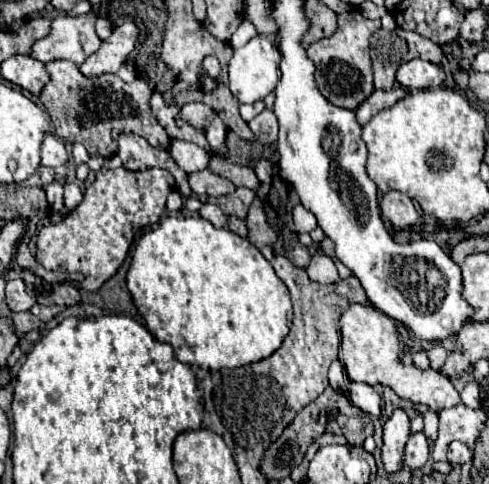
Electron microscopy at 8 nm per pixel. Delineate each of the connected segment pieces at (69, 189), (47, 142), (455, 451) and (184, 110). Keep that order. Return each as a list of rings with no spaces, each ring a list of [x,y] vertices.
[[[65,183],[65,197],[63,197],[65,207],[71,211],[71,209],[75,209],[75,207],[81,203],[81,199],[83,199],[83,193],[81,193],[79,185],[75,185],[75,183]]]
[[[47,135],[43,139],[43,149],[41,149],[41,165],[45,167],[59,167],[67,163],[67,149],[61,139],[55,135]]]
[[[451,443],[449,445],[449,463],[455,467],[455,465],[465,465],[473,459],[473,453],[463,445],[463,443]]]
[[[187,103],[181,107],[181,119],[201,131],[207,129],[207,125],[213,121],[213,117],[215,117],[213,109],[205,107],[205,103]]]

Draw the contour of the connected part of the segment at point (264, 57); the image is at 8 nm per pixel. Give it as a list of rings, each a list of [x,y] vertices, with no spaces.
[[[255,35],[247,45],[235,49],[235,55],[229,63],[229,87],[231,93],[237,97],[237,101],[239,103],[263,101],[277,87],[277,81],[281,77],[279,61],[281,61],[281,53],[275,41],[265,35]]]

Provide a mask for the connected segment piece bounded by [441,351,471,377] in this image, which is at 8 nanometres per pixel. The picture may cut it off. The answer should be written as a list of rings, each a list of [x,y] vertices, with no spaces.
[[[453,351],[453,353],[449,353],[447,363],[445,363],[445,367],[443,367],[441,371],[443,371],[447,377],[453,377],[453,375],[459,375],[461,371],[465,371],[469,365],[471,365],[471,363],[463,357],[463,353]]]

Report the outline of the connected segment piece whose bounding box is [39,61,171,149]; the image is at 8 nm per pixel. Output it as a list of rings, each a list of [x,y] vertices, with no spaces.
[[[49,61],[45,65],[49,73],[49,83],[43,87],[39,99],[47,107],[55,133],[67,143],[77,143],[85,125],[93,121],[113,121],[113,139],[121,133],[135,133],[145,137],[153,147],[167,149],[171,139],[165,129],[157,123],[149,107],[149,95],[153,93],[147,81],[135,79],[131,83],[121,81],[117,75],[101,75],[101,77],[85,77],[79,67],[71,61]]]

